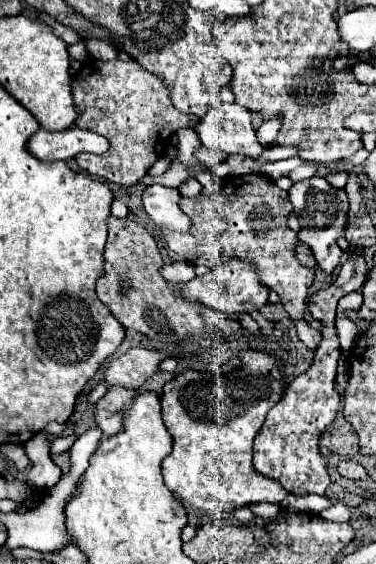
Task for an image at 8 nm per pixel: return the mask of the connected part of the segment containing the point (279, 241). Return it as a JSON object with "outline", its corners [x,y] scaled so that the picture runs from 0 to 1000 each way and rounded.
{"outline":[[[678,312],[678,323],[641,326],[630,340],[609,348],[588,344],[535,355],[481,351],[476,365],[508,387],[508,408],[503,411],[434,408],[449,443],[481,450],[508,468],[545,468],[556,475],[588,472],[593,465],[604,468],[614,457],[662,461],[678,472],[689,496],[699,496],[705,507],[742,521],[758,550],[785,567],[795,603],[816,617],[838,621],[854,599],[843,596],[843,585],[822,582],[816,571],[806,567],[811,550],[806,539],[816,528],[816,511],[832,500],[832,482],[806,475],[785,457],[790,415],[763,404],[763,383],[779,372],[763,340],[737,333],[721,319]]]}

